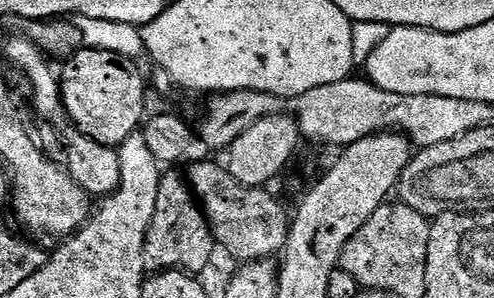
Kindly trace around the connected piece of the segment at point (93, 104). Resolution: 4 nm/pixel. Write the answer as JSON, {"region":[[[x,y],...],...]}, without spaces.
{"region":[[[82,48],[60,67],[62,70],[59,70],[59,89],[64,113],[70,123],[76,126],[85,137],[95,140],[100,146],[114,148],[120,146],[123,140],[127,140],[127,136],[138,133],[146,117],[145,82],[147,86],[147,78],[144,78],[133,66],[136,65],[132,61],[120,58],[115,52]]]}

